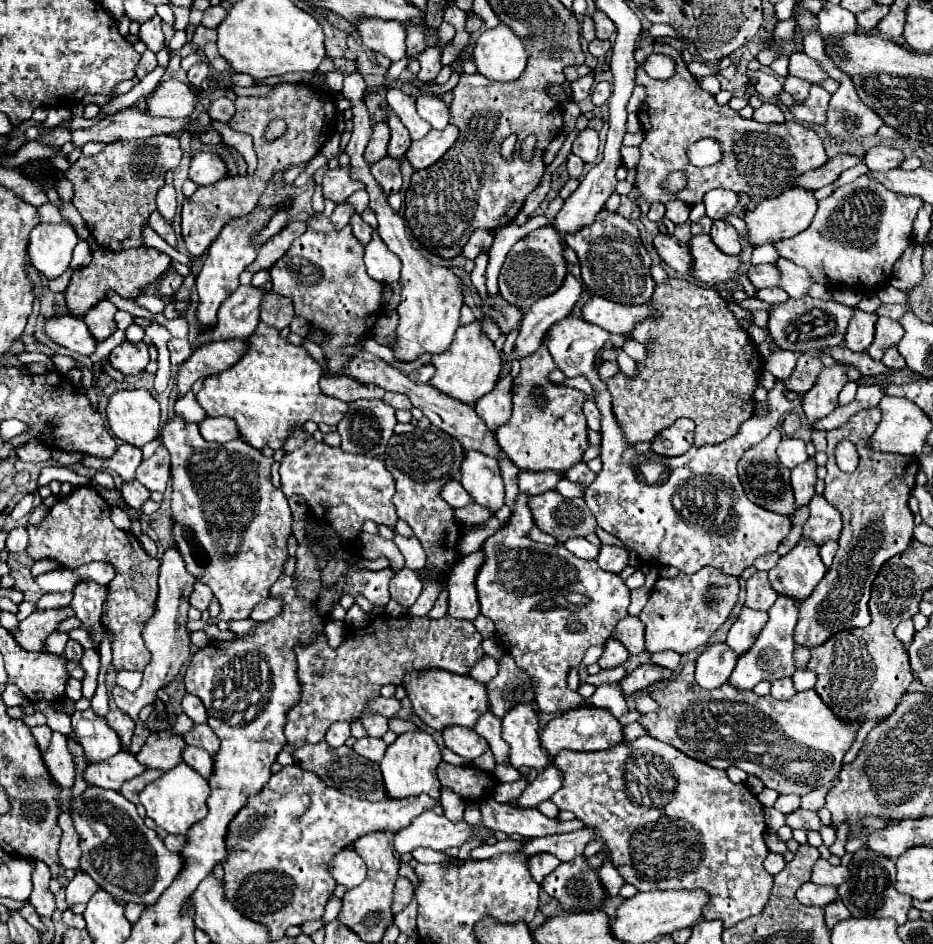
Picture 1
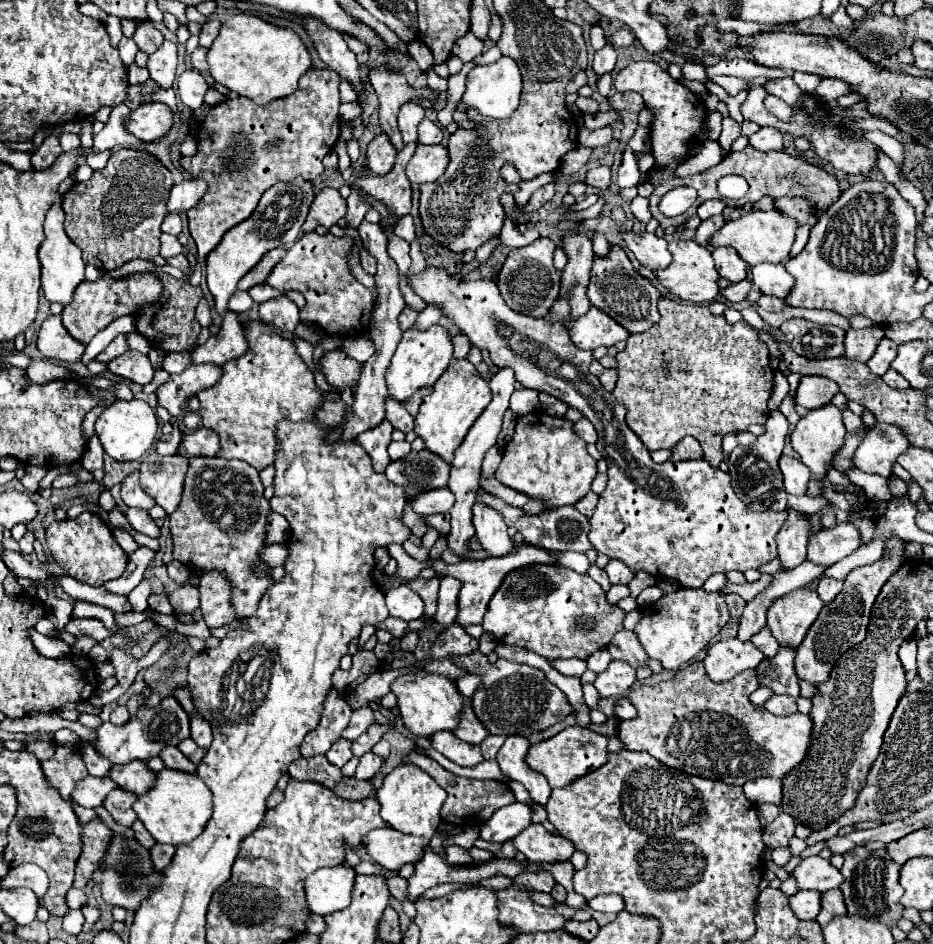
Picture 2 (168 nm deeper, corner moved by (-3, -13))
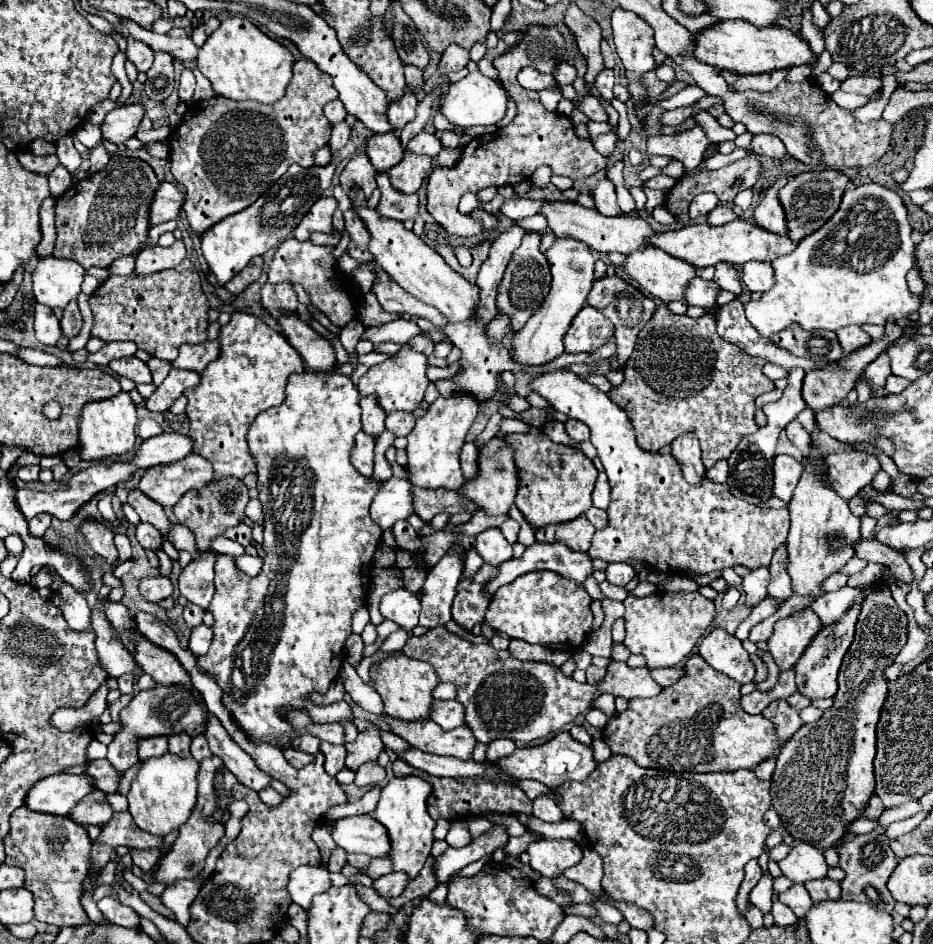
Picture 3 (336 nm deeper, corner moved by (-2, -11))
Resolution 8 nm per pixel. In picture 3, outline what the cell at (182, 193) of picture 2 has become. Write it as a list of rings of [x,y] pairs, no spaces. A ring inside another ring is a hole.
[[[160,182],[160,186],[154,192],[154,200],[150,204],[150,216],[148,216],[150,226],[174,220],[182,204],[184,204],[184,194],[178,190],[178,186],[170,182]]]

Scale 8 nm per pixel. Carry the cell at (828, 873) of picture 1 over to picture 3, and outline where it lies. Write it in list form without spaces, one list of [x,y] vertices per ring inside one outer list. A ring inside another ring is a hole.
[[[796,844],[790,850],[790,854],[778,862],[778,866],[780,866],[782,874],[786,878],[790,878],[792,882],[826,878],[826,872],[828,872],[822,850],[808,846],[808,844]]]

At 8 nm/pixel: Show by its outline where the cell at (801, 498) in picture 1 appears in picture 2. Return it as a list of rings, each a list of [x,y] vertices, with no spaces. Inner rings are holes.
[[[793,508],[787,510],[789,516],[777,534],[777,548],[779,548],[779,560],[783,570],[791,570],[805,562],[807,558],[807,540],[809,540],[809,514],[797,512]]]

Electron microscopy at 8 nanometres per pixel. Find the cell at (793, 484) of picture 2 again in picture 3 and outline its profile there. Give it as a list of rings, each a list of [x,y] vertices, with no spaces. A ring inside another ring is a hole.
[[[778,454],[774,458],[774,486],[772,486],[772,496],[780,498],[782,502],[790,502],[792,492],[800,480],[804,466],[796,462],[792,456]]]

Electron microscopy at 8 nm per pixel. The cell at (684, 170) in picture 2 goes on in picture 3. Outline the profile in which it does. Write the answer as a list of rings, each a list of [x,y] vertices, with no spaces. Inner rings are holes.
[[[660,174],[656,178],[650,178],[644,186],[646,188],[658,188],[658,190],[670,190],[674,186],[674,178],[670,178],[666,174]]]

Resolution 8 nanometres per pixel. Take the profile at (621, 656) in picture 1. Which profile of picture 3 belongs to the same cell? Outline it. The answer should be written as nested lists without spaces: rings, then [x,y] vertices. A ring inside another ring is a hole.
[[[444,626],[432,628],[424,636],[410,636],[402,652],[432,664],[440,682],[452,682],[456,686],[456,700],[464,706],[466,726],[484,744],[498,738],[532,742],[554,734],[554,730],[574,722],[578,714],[588,712],[590,700],[604,692],[630,700],[636,696],[656,696],[662,690],[648,668],[628,668],[626,662],[610,662],[600,684],[578,684],[554,664],[522,662],[508,650],[498,652],[492,644],[472,644],[448,632]]]

